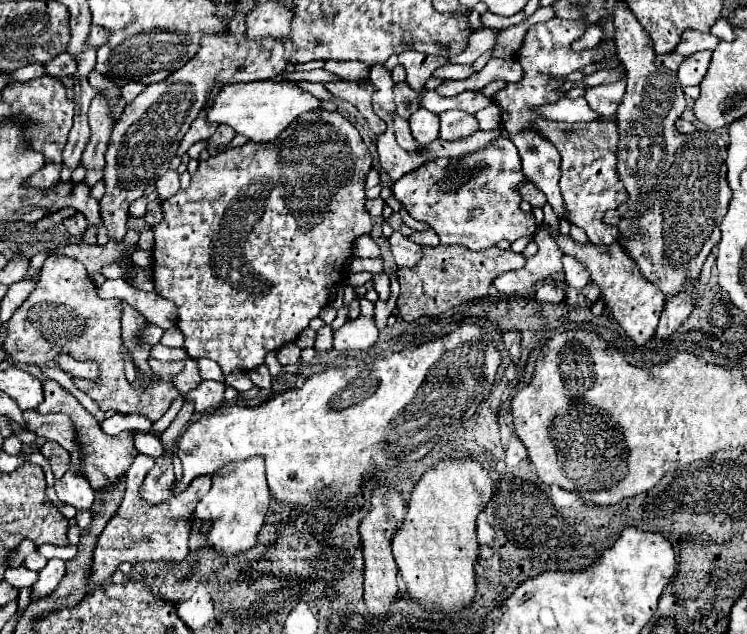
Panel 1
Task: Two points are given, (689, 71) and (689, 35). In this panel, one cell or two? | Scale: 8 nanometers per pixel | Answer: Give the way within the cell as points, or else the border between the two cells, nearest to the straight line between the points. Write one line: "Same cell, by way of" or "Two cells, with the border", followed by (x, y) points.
Two cells, with the border (685, 57), (690, 57), (692, 56), (692, 54), (695, 54), (696, 52), (702, 50), (713, 51)

